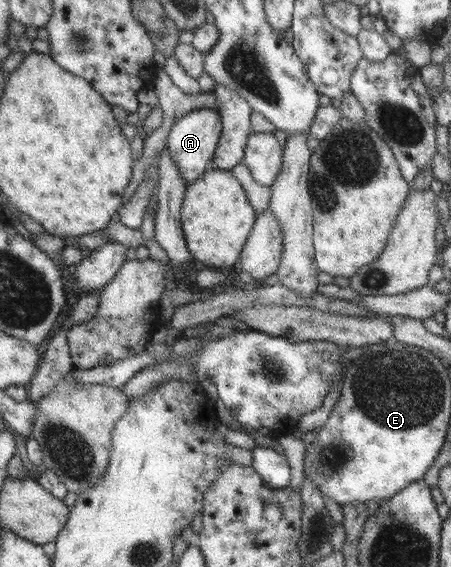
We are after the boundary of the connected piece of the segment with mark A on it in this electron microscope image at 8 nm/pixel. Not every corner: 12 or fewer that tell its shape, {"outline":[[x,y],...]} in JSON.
{"outline":[[218,110],[189,111],[166,141],[188,184],[210,169],[222,121]]}

